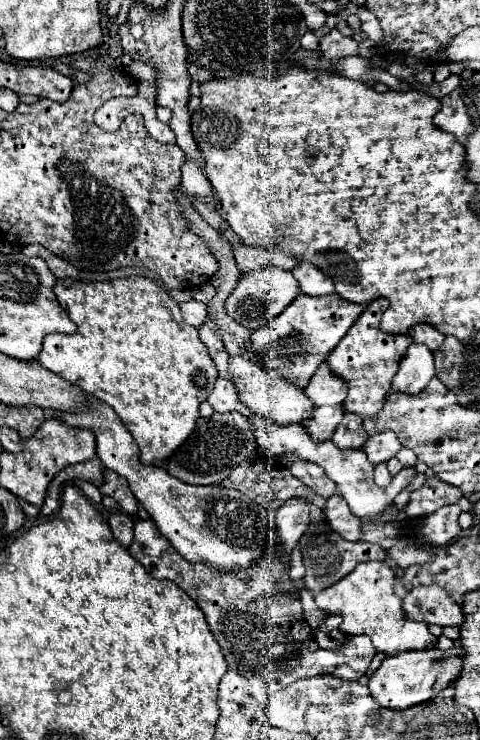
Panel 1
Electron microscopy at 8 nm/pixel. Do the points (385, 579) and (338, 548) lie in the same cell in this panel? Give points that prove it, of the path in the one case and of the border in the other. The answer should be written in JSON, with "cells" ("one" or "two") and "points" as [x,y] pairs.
{"cells":"two","points":[[326,588],[337,584],[337,581],[352,573],[353,569],[356,569],[357,565],[360,565],[362,562],[384,561],[395,570]]}

